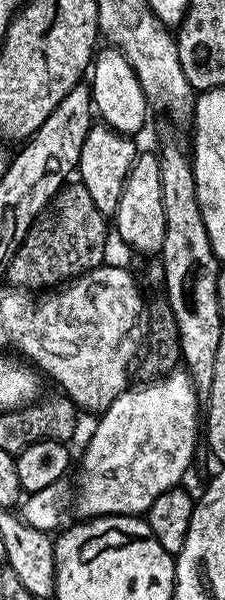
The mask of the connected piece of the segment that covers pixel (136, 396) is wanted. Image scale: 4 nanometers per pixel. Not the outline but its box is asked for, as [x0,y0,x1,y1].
[72,370,200,518]

